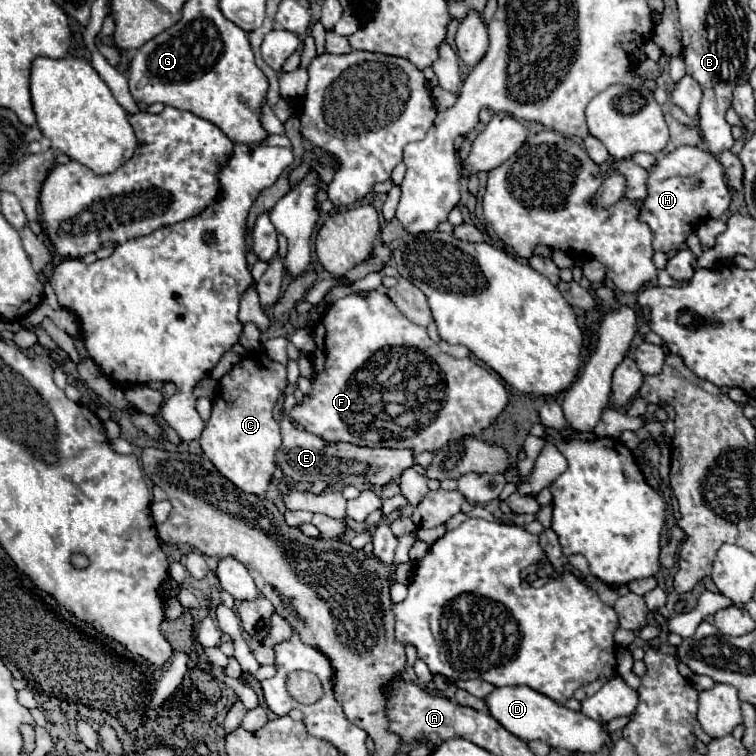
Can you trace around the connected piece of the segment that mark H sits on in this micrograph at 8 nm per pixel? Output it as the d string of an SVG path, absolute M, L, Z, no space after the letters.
M681 146L669 154L659 154L647 178L647 196L639 206L639 220L653 232L653 248L669 252L683 244L701 218L719 218L731 200L723 166L707 150Z

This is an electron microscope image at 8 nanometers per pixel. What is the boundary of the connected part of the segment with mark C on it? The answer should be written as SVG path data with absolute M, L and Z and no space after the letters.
M265 354L263 358L243 358L219 382L219 396L215 398L213 414L201 434L201 448L213 466L243 492L261 496L271 482L275 452L281 444L273 408L285 386L285 366L269 360Z

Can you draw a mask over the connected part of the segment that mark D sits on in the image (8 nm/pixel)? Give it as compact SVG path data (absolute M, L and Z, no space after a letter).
M501 686L485 698L489 714L511 734L521 740L543 740L551 748L565 748L571 752L597 752L607 742L609 734L603 732L603 722L591 720L581 712L573 712L547 696L531 690L529 686Z

